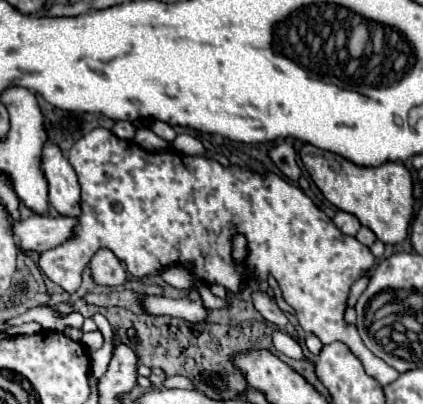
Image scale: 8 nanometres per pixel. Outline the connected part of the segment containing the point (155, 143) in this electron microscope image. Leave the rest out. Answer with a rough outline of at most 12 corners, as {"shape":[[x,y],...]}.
{"shape":[[138,128],[134,142],[144,150],[166,150],[168,142],[148,128]]}

